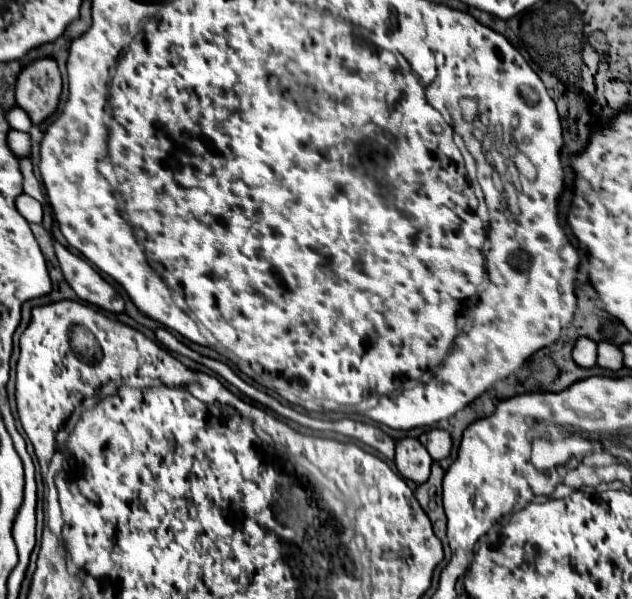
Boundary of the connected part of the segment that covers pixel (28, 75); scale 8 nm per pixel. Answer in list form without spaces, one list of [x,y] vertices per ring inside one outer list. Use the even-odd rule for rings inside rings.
[[[52,57],[30,61],[16,79],[16,103],[30,115],[32,123],[42,123],[58,107],[62,77]]]

